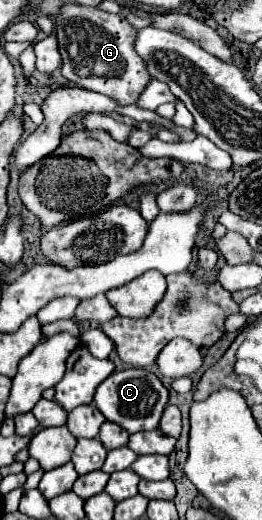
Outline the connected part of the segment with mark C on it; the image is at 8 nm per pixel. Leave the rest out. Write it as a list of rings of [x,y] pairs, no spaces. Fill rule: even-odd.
[[[147,369],[115,371],[111,373],[111,377],[107,377],[107,381],[103,381],[97,387],[95,393],[95,407],[103,413],[103,417],[111,423],[121,425],[129,433],[155,429],[167,407],[167,401],[169,401],[169,391],[163,387],[159,377]]]

